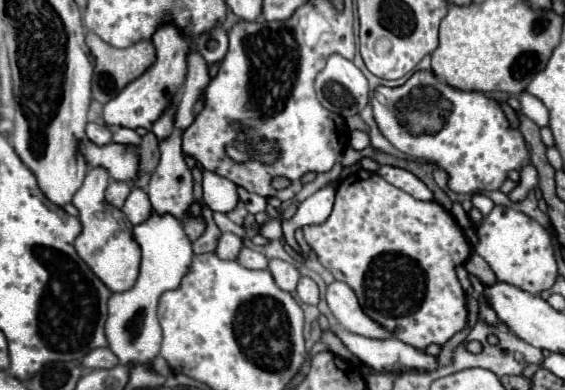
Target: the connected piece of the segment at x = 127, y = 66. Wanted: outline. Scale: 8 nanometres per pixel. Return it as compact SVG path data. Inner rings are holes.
M87 32L85 34L85 42L89 46L89 50L95 56L95 70L93 70L93 98L99 104L107 104L115 92L121 92L129 82L133 82L135 78L139 78L153 62L155 62L155 46L147 40L139 40L137 44L129 46L129 48L115 48L111 44L107 44L105 40L101 40L97 34Z

